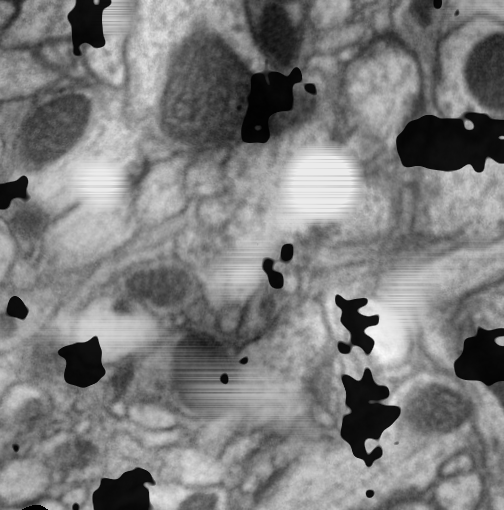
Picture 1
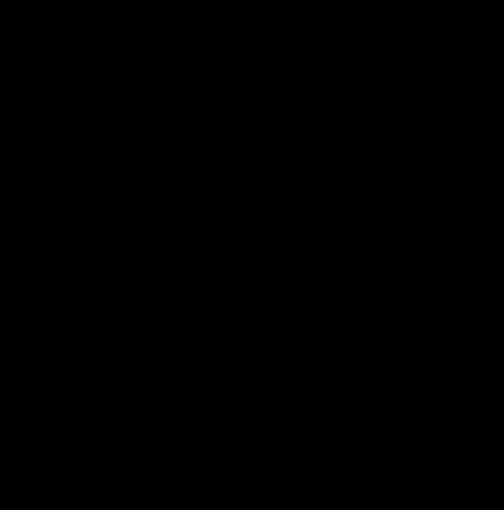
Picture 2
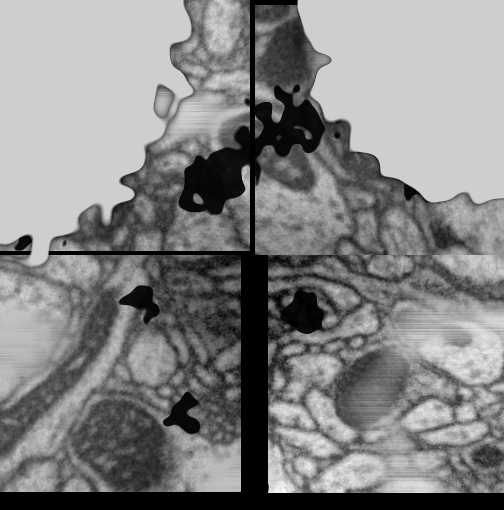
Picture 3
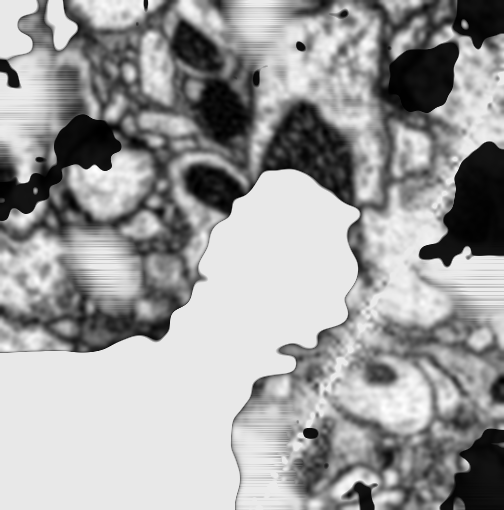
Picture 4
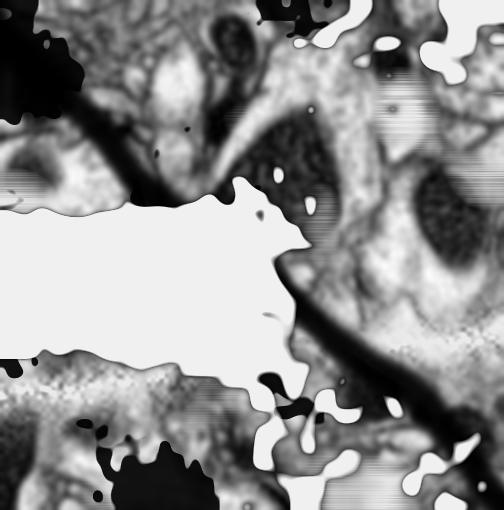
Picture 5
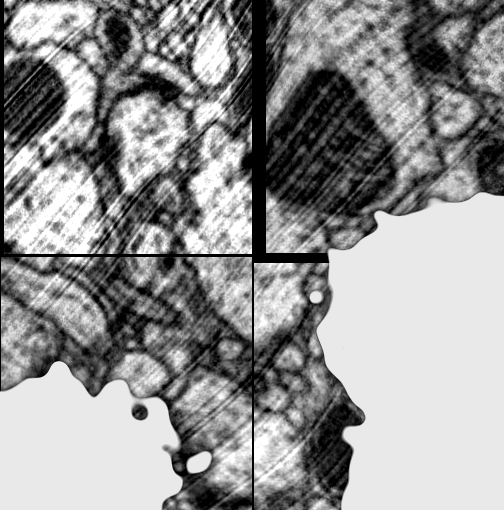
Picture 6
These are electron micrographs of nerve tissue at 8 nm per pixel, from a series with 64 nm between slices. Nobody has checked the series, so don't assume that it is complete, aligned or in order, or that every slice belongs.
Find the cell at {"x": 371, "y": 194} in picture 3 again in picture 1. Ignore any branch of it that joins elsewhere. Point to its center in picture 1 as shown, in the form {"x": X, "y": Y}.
{"x": 218, "y": 156}

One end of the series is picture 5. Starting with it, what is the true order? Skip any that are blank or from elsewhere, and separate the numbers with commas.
5, 6, 1, 4, 3

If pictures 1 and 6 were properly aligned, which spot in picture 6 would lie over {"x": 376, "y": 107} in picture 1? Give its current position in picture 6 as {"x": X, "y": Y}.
{"x": 148, "y": 147}

